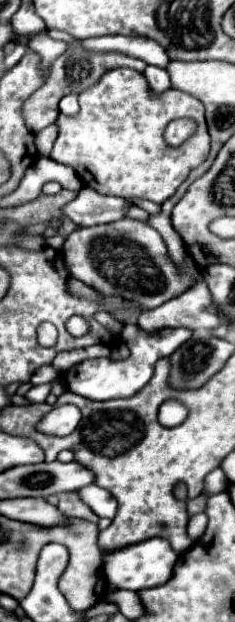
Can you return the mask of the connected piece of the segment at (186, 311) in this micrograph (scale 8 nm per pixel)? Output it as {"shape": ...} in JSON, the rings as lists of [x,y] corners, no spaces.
{"shape":[[[203,275],[197,277],[185,293],[169,299],[157,309],[141,309],[139,327],[145,331],[159,331],[165,327],[187,327],[195,329],[213,329],[219,325],[219,317],[213,311],[211,293],[205,285]]]}

